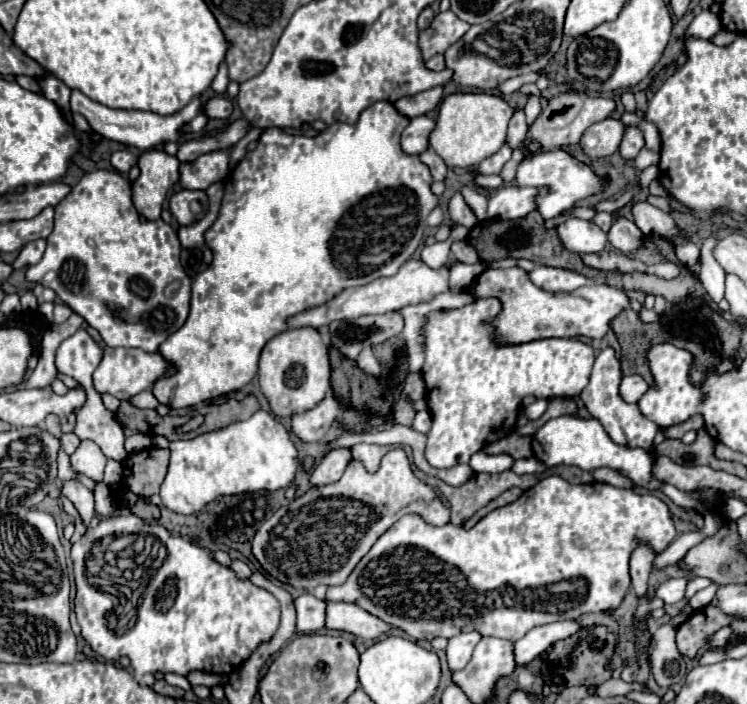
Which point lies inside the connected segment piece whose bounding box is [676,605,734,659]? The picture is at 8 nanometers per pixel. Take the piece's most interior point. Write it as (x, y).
(692, 636)

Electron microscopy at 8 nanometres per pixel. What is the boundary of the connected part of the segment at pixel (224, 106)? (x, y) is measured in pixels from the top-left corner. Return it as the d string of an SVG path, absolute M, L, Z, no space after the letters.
M214 97L214 99L208 101L204 111L210 119L228 119L234 111L234 103L226 97Z

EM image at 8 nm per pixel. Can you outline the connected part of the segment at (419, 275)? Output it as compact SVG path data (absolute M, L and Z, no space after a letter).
M410 259L400 267L400 271L396 275L386 277L386 279L376 279L374 283L368 283L366 287L346 289L338 297L334 297L332 301L328 301L320 307L302 311L296 317L290 317L288 325L290 327L314 327L314 329L318 329L318 327L328 325L328 323L338 321L338 319L356 319L356 317L362 317L362 315L388 313L388 311L398 311L406 305L426 303L426 301L432 301L438 293L444 293L444 291L448 291L448 269L446 267L430 269L422 261Z

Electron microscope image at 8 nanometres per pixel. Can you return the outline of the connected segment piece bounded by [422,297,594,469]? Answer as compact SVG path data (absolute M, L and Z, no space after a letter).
M496 297L476 299L460 309L438 309L426 315L424 321L424 365L422 377L428 391L428 413L432 427L426 433L426 461L436 469L450 469L458 463L468 463L470 457L484 449L486 443L502 439L508 431L516 429L516 421L522 409L522 399L534 395L538 399L574 397L590 379L594 365L594 349L580 339L536 339L530 343L498 343L492 319L502 311L502 303Z

